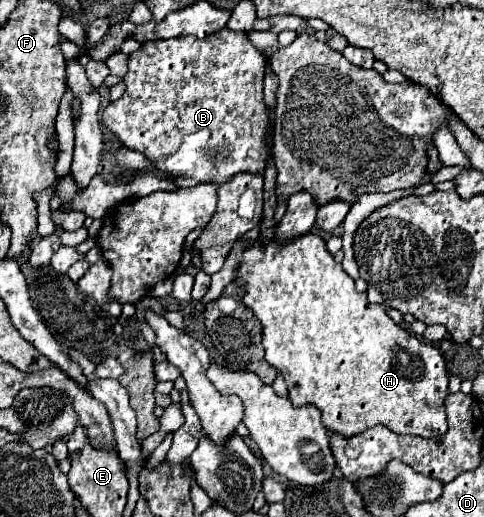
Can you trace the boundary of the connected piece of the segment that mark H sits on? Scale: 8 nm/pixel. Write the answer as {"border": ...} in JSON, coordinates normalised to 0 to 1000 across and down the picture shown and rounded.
{"border":[[[638,449],[626,456],[614,456],[605,464],[593,468],[572,468],[572,460],[564,460],[560,468],[543,472],[539,460],[523,464],[510,472],[510,480],[498,491],[498,507],[486,522],[486,549],[494,557],[506,561],[502,569],[502,588],[510,596],[523,600],[527,615],[539,623],[539,638],[543,638],[543,673],[548,673],[548,696],[576,716],[576,723],[589,731],[593,750],[597,750],[597,770],[610,785],[626,785],[626,781],[647,781],[667,797],[667,820],[671,828],[700,836],[705,843],[733,843],[767,824],[791,820],[804,832],[820,836],[820,839],[857,839],[857,843],[911,843],[924,836],[924,812],[919,812],[919,785],[915,785],[915,770],[928,762],[924,743],[928,743],[928,723],[919,712],[919,692],[907,681],[907,673],[899,665],[878,665],[870,662],[862,650],[853,650],[849,642],[841,642],[837,634],[829,634],[824,627],[816,627],[791,592],[783,588],[767,588],[758,580],[754,565],[738,565],[733,561],[733,542],[688,503],[688,495],[676,487],[671,480],[671,464],[655,453],[655,449]]]}

